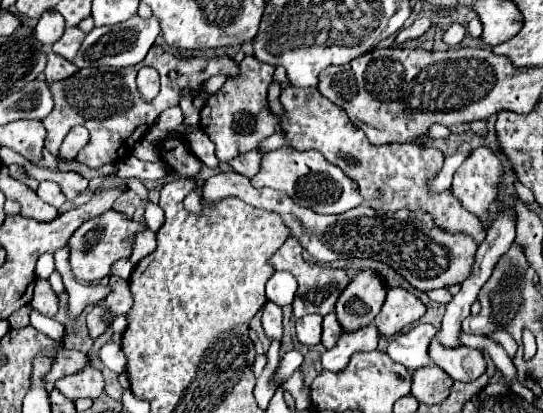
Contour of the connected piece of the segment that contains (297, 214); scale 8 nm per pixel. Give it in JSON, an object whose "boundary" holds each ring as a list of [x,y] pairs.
{"boundary":[[[220,171],[218,175],[206,179],[202,185],[202,197],[206,205],[214,205],[226,197],[238,197],[252,207],[278,213],[290,229],[290,237],[302,243],[302,249],[308,251],[316,261],[330,263],[346,257],[378,259],[398,271],[410,285],[420,291],[462,283],[472,271],[476,243],[468,235],[452,235],[442,231],[434,225],[432,217],[422,211],[402,209],[396,213],[384,213],[374,211],[362,203],[340,215],[320,215],[308,207],[296,205],[290,197],[276,189],[254,189],[248,177],[236,171]]]}

